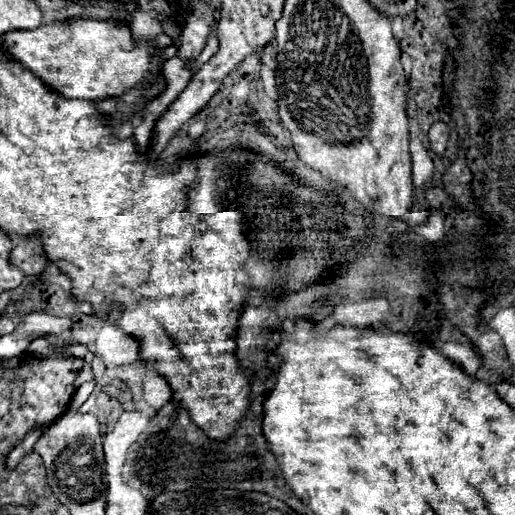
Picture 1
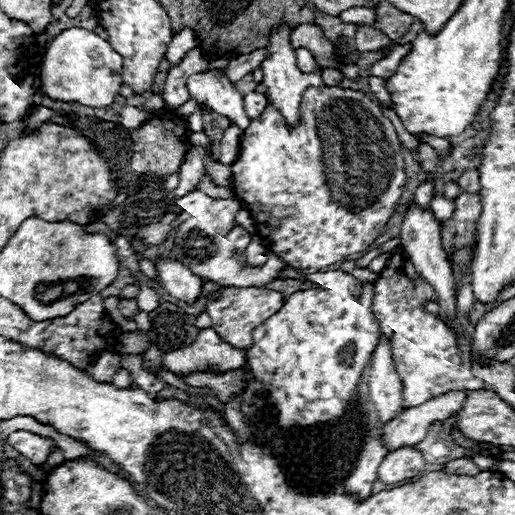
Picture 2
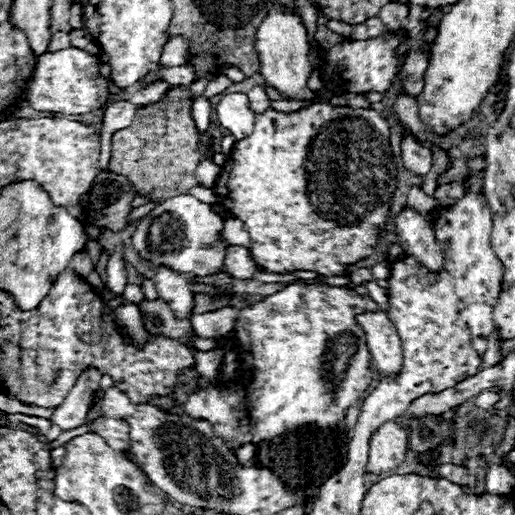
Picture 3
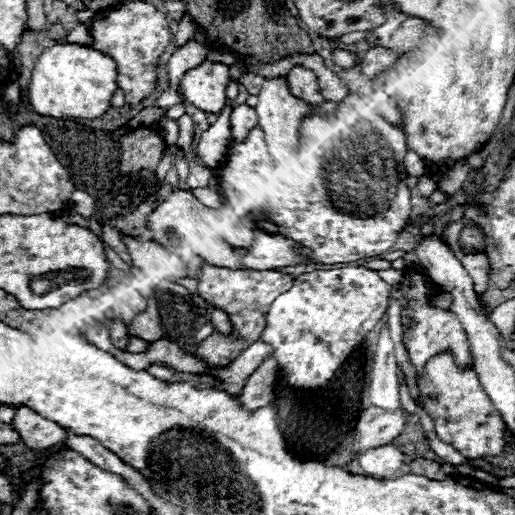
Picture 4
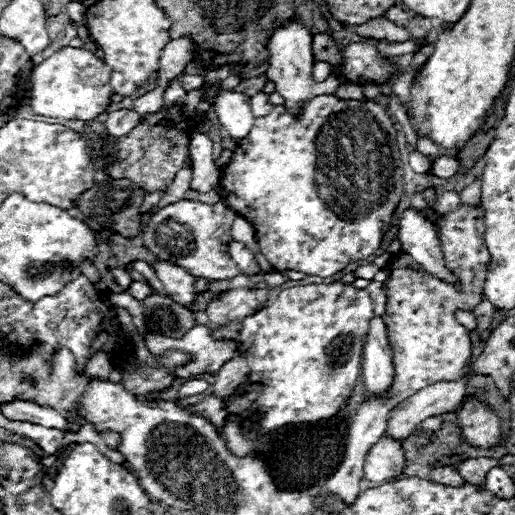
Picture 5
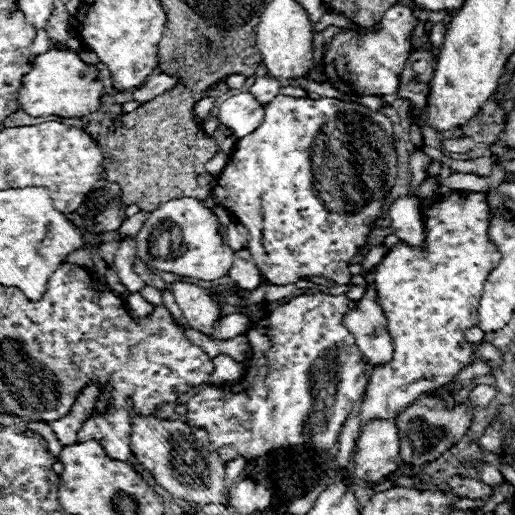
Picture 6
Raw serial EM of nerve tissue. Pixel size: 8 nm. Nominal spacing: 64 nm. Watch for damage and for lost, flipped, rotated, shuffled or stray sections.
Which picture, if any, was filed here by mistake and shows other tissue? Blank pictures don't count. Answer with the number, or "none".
1

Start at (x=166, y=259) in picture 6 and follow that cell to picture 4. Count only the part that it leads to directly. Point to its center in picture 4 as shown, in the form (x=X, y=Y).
(x=184, y=229)

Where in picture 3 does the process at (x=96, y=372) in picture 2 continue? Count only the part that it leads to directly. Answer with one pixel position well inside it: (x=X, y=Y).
(x=69, y=417)

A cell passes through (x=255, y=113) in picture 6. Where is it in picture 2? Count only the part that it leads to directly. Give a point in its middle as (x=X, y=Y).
(x=213, y=90)

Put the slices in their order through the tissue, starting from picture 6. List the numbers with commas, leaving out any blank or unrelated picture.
6, 3, 5, 2, 4

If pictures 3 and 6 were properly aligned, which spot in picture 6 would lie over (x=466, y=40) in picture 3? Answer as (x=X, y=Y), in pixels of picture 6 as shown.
(x=469, y=52)

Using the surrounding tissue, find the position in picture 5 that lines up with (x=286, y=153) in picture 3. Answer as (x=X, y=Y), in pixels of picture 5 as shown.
(x=292, y=144)

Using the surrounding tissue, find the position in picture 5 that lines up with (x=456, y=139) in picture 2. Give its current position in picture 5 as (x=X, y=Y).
(x=461, y=154)

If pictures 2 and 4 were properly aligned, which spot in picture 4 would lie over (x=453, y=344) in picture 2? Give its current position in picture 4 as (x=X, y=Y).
(x=469, y=339)

